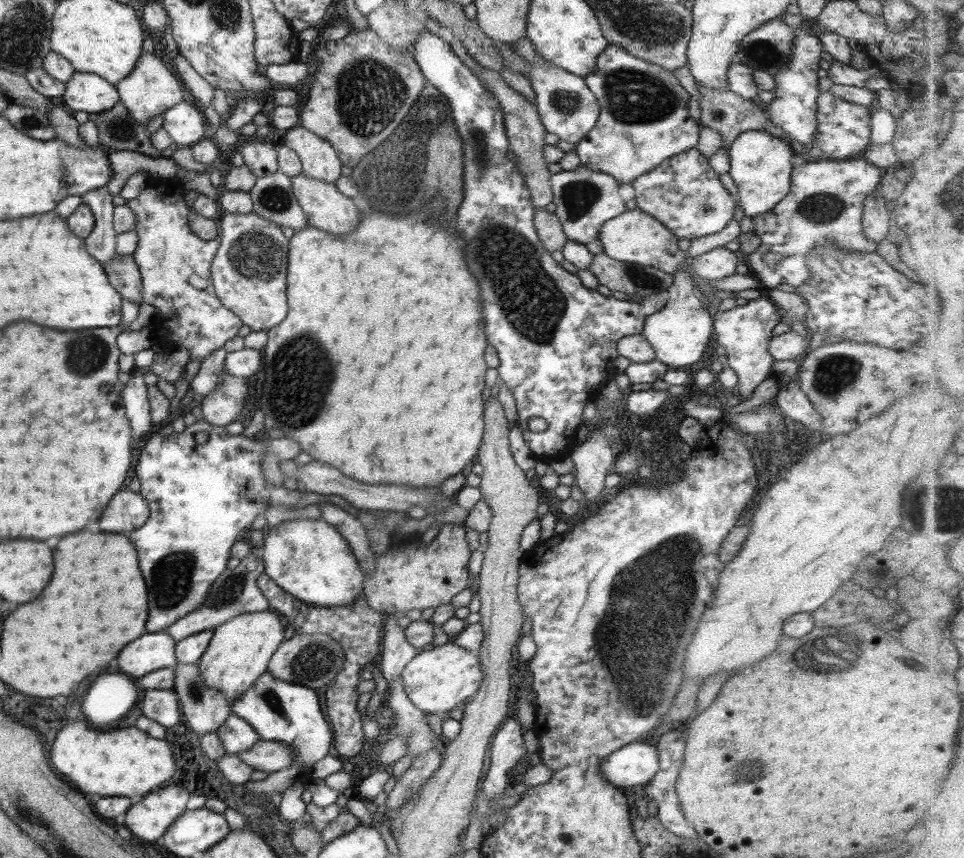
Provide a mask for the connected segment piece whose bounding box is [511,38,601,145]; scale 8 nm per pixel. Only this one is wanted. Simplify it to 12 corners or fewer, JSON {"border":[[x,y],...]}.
{"border":[[528,38],[511,48],[530,63],[546,133],[576,145],[601,109],[584,77],[542,58]]}

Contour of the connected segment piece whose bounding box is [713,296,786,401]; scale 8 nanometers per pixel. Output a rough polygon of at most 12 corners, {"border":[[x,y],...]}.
{"border":[[769,296],[718,311],[714,338],[750,400],[776,376],[774,326],[786,320]]}

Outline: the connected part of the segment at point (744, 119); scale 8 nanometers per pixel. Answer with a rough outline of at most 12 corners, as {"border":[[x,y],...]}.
{"border":[[697,88],[699,124],[729,149],[743,132],[772,125],[766,111],[728,89]]}

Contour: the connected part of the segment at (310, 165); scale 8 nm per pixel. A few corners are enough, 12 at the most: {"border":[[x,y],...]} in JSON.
{"border":[[297,125],[285,145],[304,176],[334,184],[343,164],[326,139]]}

